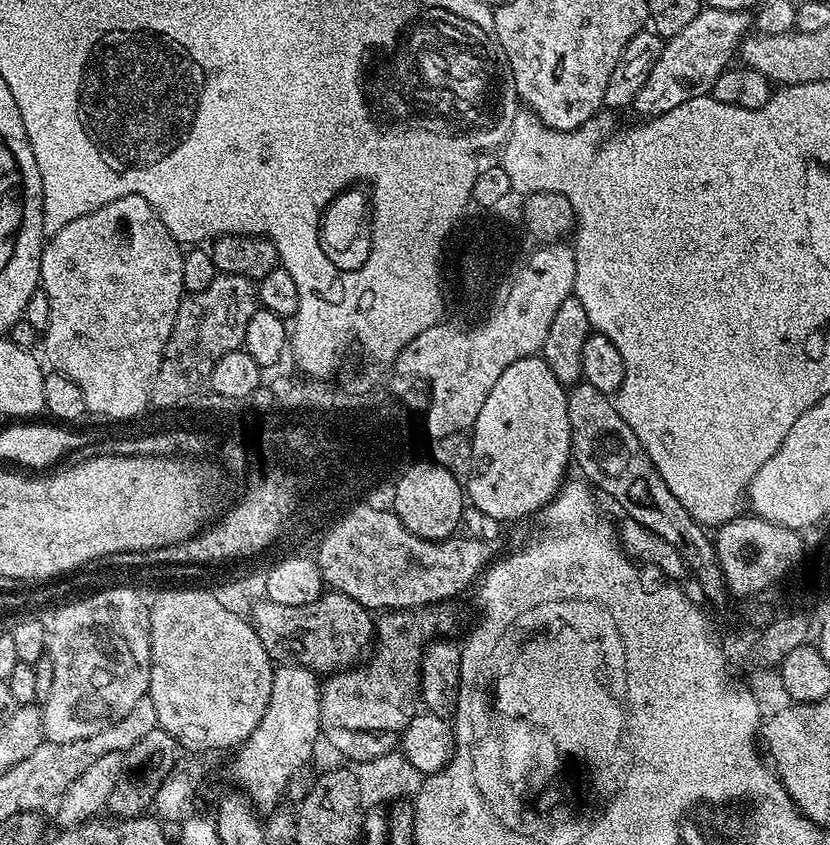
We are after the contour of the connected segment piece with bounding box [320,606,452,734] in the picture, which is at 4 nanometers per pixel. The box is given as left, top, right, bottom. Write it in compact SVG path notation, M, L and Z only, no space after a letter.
M447 607L385 611L381 615L384 617L374 624L376 653L372 657L369 655L359 666L331 673L325 679L328 681L320 684L321 725L328 730L342 727L358 732L396 734L403 730L418 712L420 659L424 649L452 628L452 616L444 608Z

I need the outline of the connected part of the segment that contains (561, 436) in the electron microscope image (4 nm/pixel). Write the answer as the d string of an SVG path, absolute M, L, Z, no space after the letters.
M537 354L535 356L527 356L526 358L522 358L518 362L514 362L510 366L506 366L506 370L502 370L502 379L504 380L504 382L506 382L506 384L508 384L508 386L510 386L510 388L514 388L514 392L518 392L518 410L516 410L516 412L518 412L518 420L516 420L516 418L508 418L508 422L518 422L518 426L500 426L500 428L496 428L496 426L494 426L494 430L506 430L506 428L508 428L508 430L518 430L518 438L494 438L494 490L482 490L482 496L476 496L473 498L473 500L470 501L470 504L472 506L477 507L478 510L482 510L483 514L488 515L489 518L495 522L501 522L501 520L520 520L523 518L523 516L533 515L532 517L535 517L537 513L543 510L548 505L548 503L552 501L557 492L560 491L562 487L562 481L565 479L564 471L567 470L568 464L570 468L570 461L572 460L572 439L570 438L570 418L568 417L568 393L566 391L565 385L560 384L558 382L558 378L554 378L554 374L550 370L550 366L548 365L548 363L544 361L543 355Z

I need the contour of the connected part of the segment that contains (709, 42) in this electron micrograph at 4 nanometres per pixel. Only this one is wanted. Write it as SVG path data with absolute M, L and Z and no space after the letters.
M705 7L698 18L682 30L682 34L665 43L658 62L654 62L654 70L650 70L650 78L646 78L646 86L638 90L630 106L631 111L636 111L640 118L661 116L674 110L674 106L682 106L682 102L690 102L690 98L709 95L714 82L718 82L724 69L733 63L740 41L749 32L750 16L747 11Z

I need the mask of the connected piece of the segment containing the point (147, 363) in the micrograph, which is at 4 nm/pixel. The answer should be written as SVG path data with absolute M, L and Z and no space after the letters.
M123 196L114 202L106 202L98 210L90 214L82 214L82 218L74 218L58 234L47 237L44 245L44 253L40 259L40 288L50 298L50 322L48 328L42 333L43 355L48 355L47 363L57 372L70 377L82 390L82 398L86 398L86 406L91 415L105 416L108 420L132 420L145 407L150 404L152 395L152 381L155 380L160 363L166 350L166 342L170 338L170 330L174 330L174 318L178 314L178 306L186 293L182 286L182 262L184 252L181 245L166 230L166 226L160 221L160 215L149 206L146 198L141 196Z

